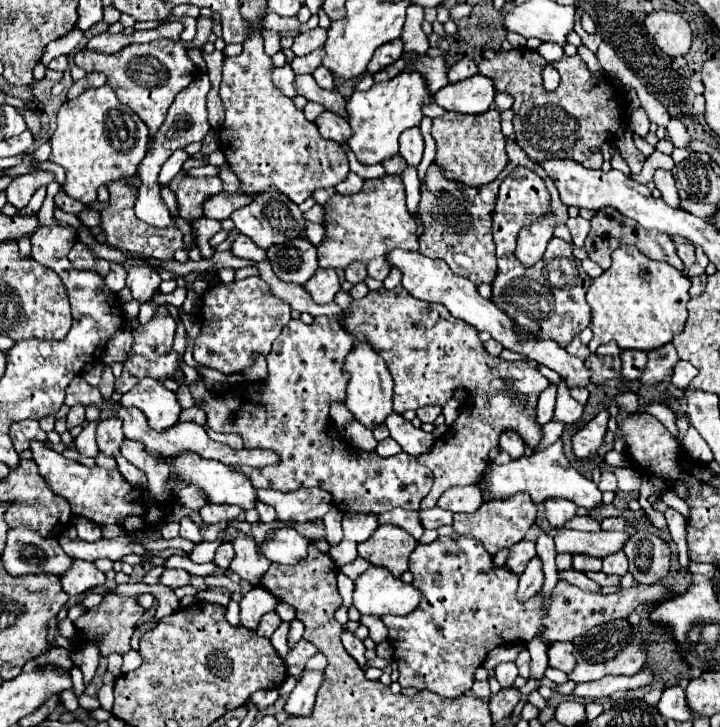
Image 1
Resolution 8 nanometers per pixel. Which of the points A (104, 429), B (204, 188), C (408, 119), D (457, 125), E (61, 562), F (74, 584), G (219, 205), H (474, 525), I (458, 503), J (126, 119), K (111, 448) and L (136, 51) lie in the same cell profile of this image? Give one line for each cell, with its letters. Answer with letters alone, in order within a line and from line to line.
A K
B
C
D
E
F
G
H
I
J
L

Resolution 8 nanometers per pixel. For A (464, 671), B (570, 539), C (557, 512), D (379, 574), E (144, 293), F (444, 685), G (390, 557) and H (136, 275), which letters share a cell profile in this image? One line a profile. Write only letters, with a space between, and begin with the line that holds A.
A F
B
C
D
E H
G

